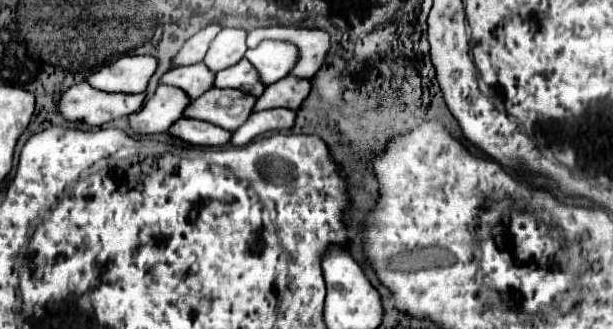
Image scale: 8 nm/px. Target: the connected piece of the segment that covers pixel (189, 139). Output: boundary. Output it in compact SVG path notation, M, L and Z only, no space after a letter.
M184 118L176 120L168 128L168 134L192 146L226 146L230 136L230 132L224 132L214 124L206 124L200 120L184 120Z

